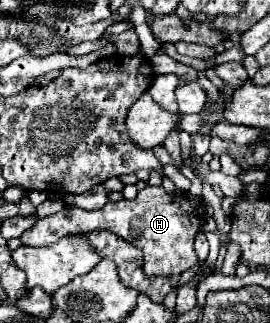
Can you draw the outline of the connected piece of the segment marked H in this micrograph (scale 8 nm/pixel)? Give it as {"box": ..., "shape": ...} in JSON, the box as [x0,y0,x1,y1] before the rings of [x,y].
{"box":[19,185,207,277],"shape":[[[147,185],[137,193],[135,199],[121,199],[117,203],[107,203],[97,211],[85,211],[77,207],[63,207],[59,213],[49,215],[45,219],[37,219],[33,229],[27,229],[19,239],[23,245],[43,247],[59,241],[71,233],[89,233],[107,229],[137,249],[143,251],[143,273],[147,277],[171,277],[181,275],[185,269],[199,263],[197,253],[193,249],[195,235],[201,231],[207,219],[205,207],[199,197],[191,193],[165,193],[165,189]]]}

